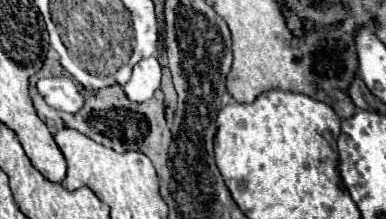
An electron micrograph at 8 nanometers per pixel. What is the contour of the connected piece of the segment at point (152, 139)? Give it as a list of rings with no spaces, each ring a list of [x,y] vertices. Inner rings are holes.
[[[50,48],[46,52],[46,60],[44,60],[44,68],[30,80],[30,96],[34,102],[34,108],[38,112],[38,116],[44,120],[44,124],[50,128],[50,132],[56,132],[58,126],[66,126],[66,128],[74,128],[82,134],[86,134],[88,138],[96,140],[98,144],[104,144],[116,152],[126,152],[126,150],[138,150],[144,152],[154,168],[156,174],[160,178],[160,194],[166,196],[168,194],[168,180],[170,180],[170,172],[168,172],[168,146],[170,146],[170,128],[166,124],[164,118],[164,94],[158,90],[154,94],[152,100],[144,102],[144,104],[128,104],[128,98],[124,96],[122,88],[118,84],[102,88],[100,96],[90,96],[84,100],[84,106],[76,112],[76,114],[68,114],[56,108],[50,108],[44,98],[40,96],[40,92],[36,90],[36,80],[38,78],[46,78],[46,76],[60,76],[64,74],[64,68],[60,68],[58,56],[56,52]]]

